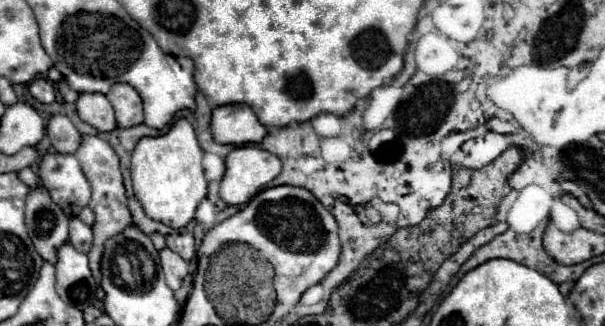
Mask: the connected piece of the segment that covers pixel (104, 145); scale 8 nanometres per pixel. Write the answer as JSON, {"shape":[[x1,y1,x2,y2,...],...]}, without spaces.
{"shape":[[84,135,82,143,78,147,78,151,74,153,76,159,80,161,80,167,92,187,92,199,90,199,90,207,96,215,96,223,92,227,94,231,94,245,88,253,90,257,90,267,92,273,96,277,96,281,100,283,100,257,102,257,102,249,104,249,104,241,110,239,112,235,124,231,124,227,128,227,132,223,130,211,126,207,126,189,122,185,122,173,120,173,120,161,118,155,114,153,114,149,110,147,108,141,96,137,96,135]]}

